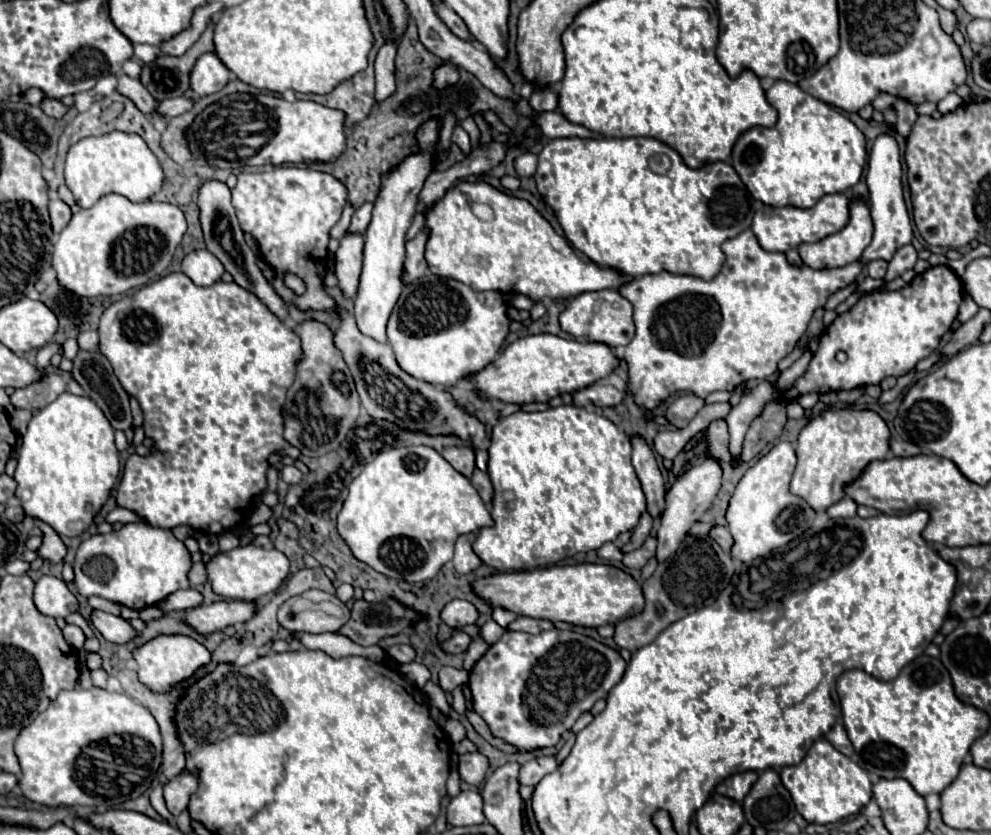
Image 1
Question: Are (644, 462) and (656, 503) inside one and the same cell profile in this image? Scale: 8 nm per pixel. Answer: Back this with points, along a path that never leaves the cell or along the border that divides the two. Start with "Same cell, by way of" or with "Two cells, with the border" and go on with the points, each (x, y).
Same cell, by way of (657, 483)

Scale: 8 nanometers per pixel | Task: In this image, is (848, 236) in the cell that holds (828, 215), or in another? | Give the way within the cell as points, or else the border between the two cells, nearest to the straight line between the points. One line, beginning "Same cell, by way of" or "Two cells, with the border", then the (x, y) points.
Two cells, with the border (798, 249), (800, 244), (814, 243), (815, 241), (822, 240), (822, 238), (826, 238), (826, 236), (840, 232), (850, 221), (852, 200)

